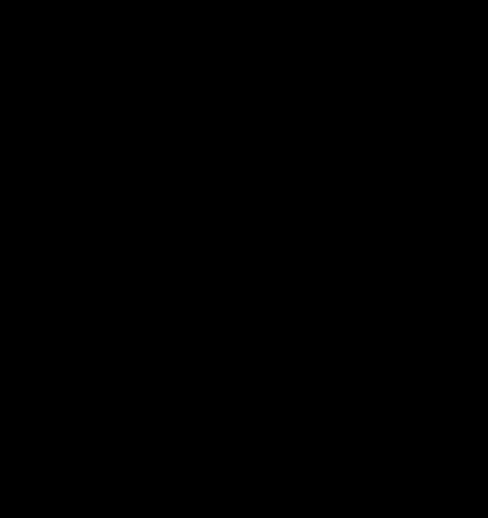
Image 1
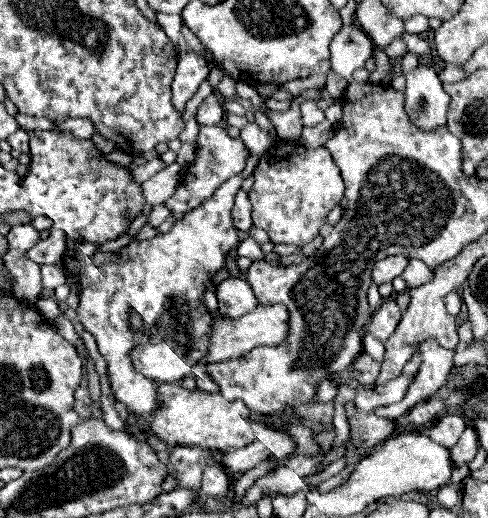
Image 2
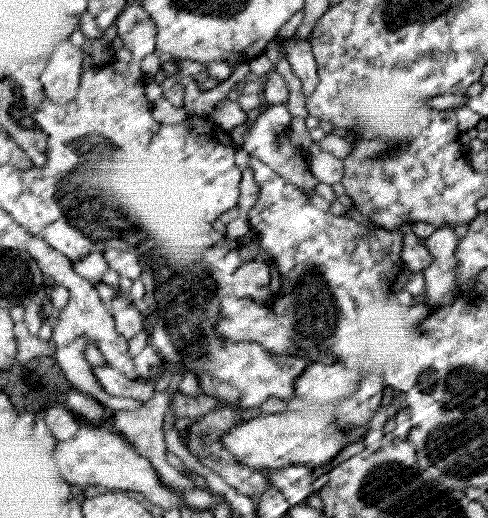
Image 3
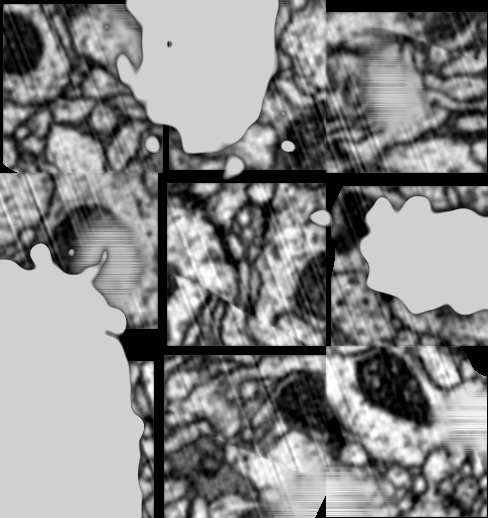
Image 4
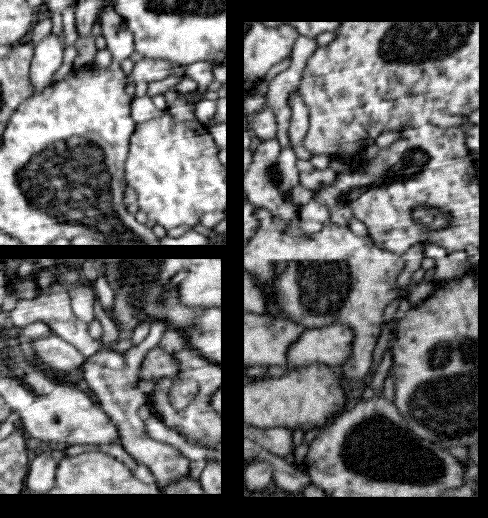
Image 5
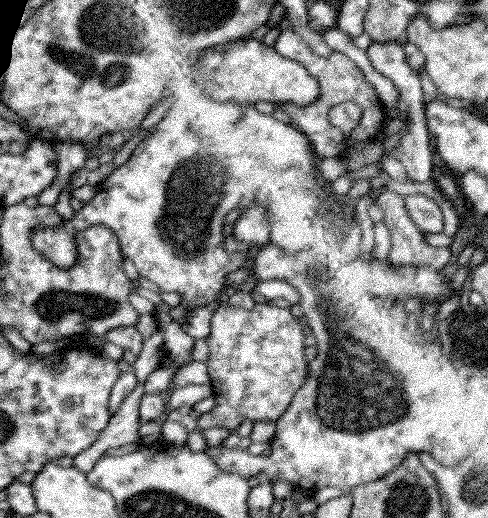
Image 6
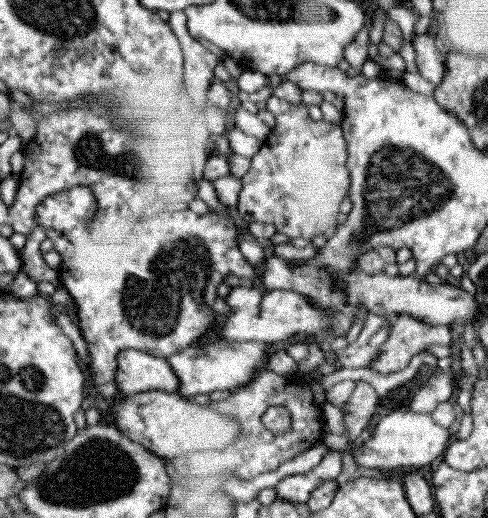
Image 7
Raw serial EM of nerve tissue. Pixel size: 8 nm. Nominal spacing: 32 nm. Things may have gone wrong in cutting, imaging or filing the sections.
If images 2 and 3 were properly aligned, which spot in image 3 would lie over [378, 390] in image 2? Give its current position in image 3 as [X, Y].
[131, 384]

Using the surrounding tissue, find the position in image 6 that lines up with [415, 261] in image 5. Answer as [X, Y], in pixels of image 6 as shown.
[103, 170]

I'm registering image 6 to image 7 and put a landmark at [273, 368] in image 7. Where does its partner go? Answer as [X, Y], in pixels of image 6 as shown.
[320, 163]

